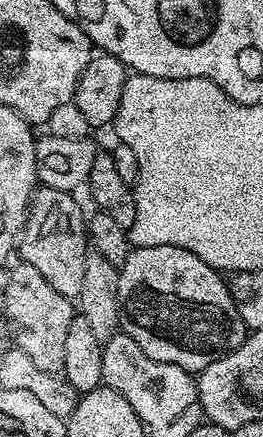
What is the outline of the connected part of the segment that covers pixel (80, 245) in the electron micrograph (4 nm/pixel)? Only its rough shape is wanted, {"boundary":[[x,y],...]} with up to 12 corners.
{"boundary":[[36,186],[17,255],[75,301],[89,250],[69,191]]}

